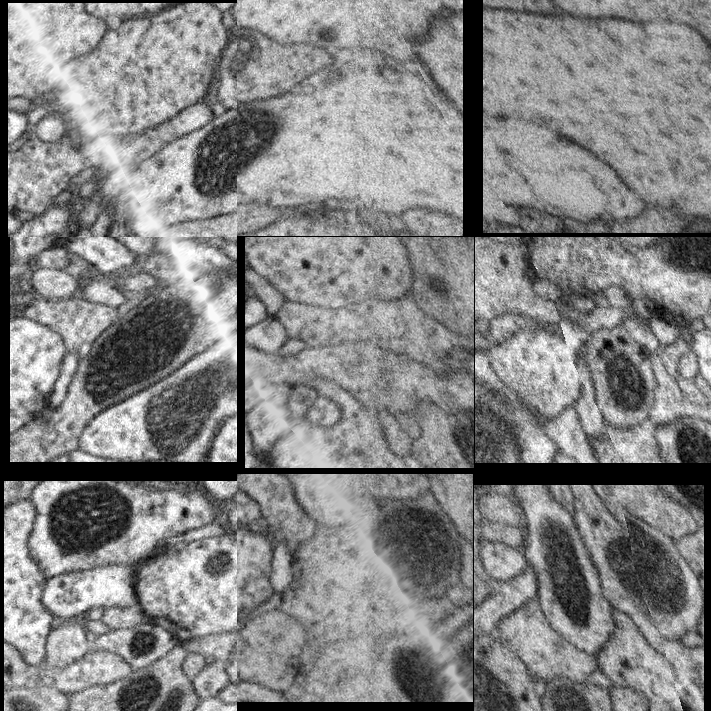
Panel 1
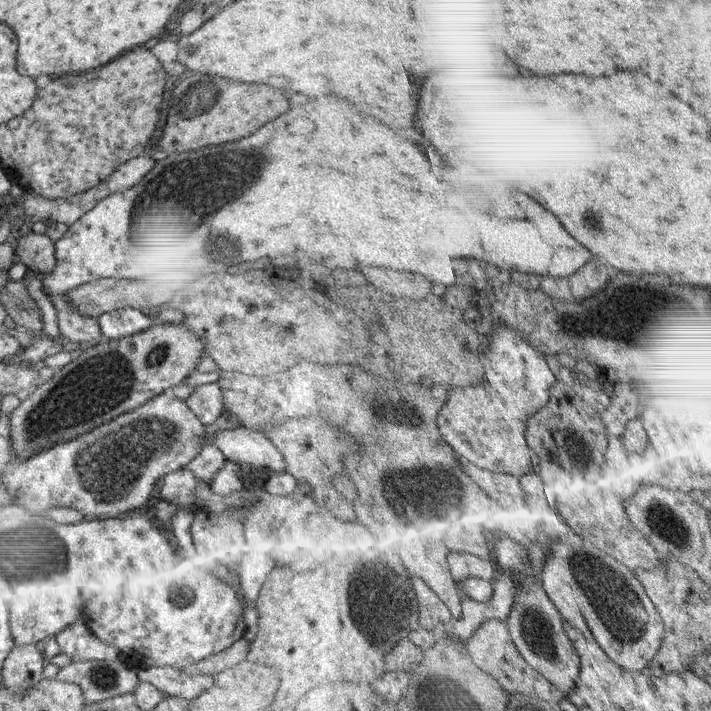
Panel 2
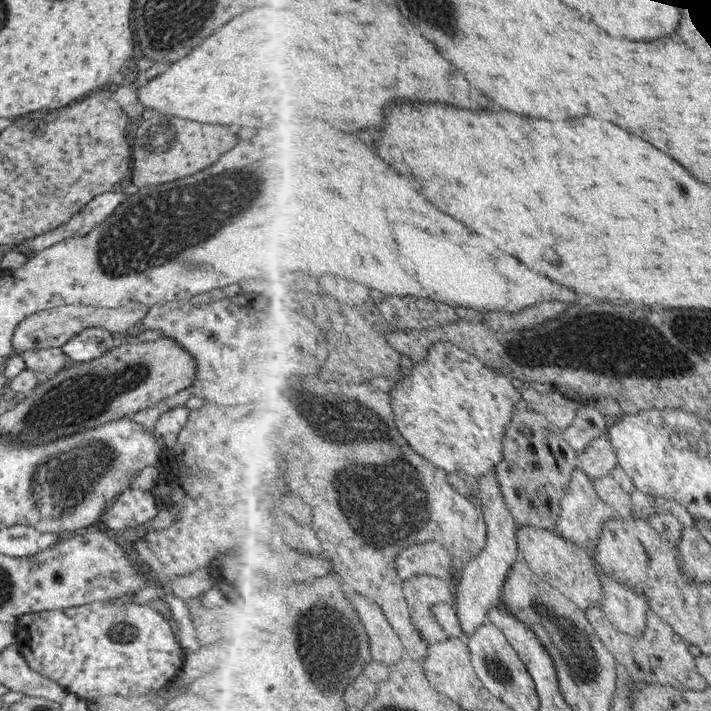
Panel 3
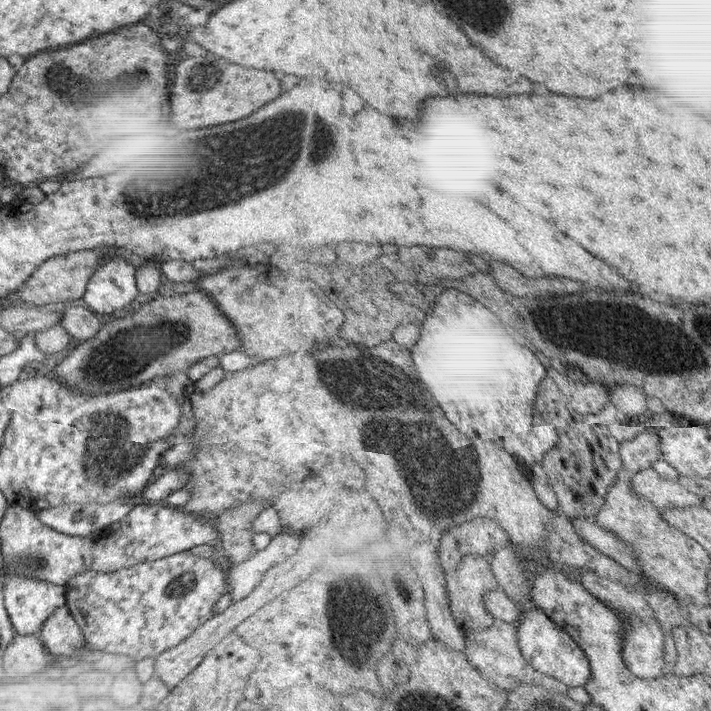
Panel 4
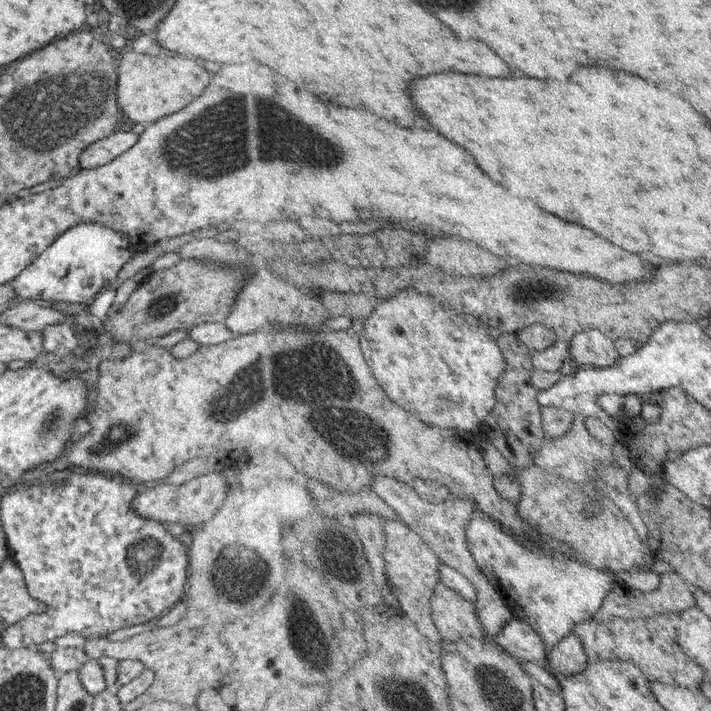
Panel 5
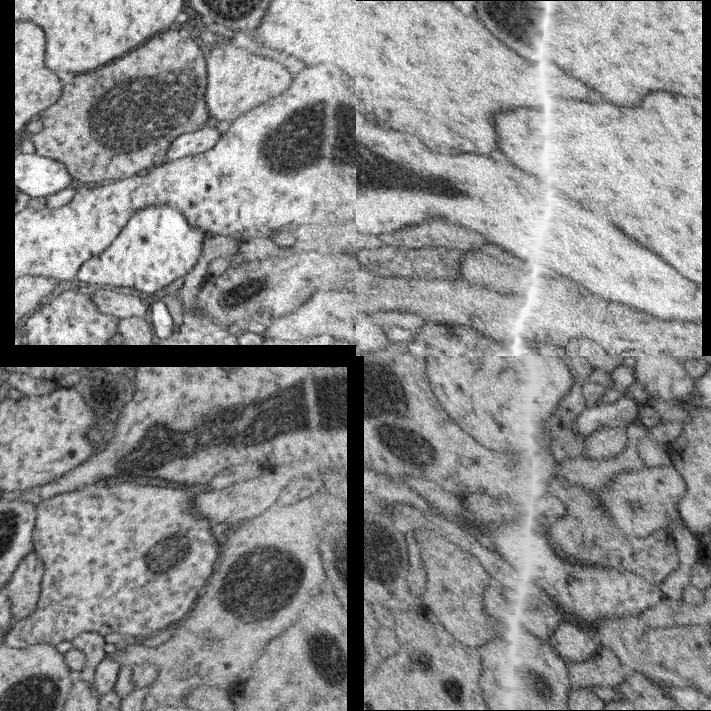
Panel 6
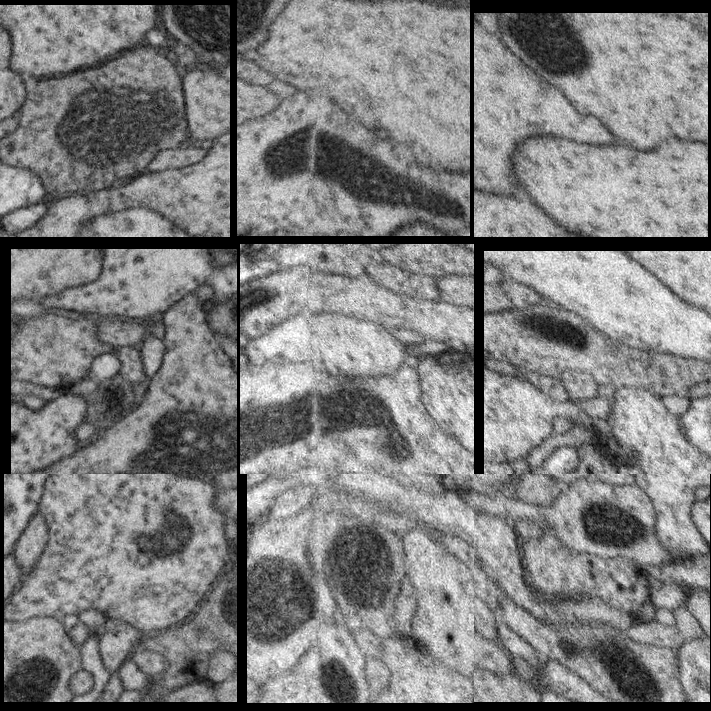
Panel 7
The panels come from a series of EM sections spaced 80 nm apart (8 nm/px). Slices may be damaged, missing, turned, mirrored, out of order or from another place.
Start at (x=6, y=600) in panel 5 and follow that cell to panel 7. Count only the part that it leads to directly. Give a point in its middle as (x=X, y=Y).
(x=28, y=551)

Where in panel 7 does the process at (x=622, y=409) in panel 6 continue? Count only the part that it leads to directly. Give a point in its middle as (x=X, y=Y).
(x=562, y=464)

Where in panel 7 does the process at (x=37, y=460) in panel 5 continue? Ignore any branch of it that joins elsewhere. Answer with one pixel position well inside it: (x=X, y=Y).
(x=15, y=443)

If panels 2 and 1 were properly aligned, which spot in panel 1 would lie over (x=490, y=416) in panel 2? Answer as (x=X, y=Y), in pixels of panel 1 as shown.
(x=538, y=345)

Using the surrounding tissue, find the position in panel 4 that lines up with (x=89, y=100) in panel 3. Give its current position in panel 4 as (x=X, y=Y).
(x=113, y=38)

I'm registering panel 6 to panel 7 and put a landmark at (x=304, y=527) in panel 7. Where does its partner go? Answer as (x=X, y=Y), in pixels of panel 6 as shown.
(x=295, y=518)

